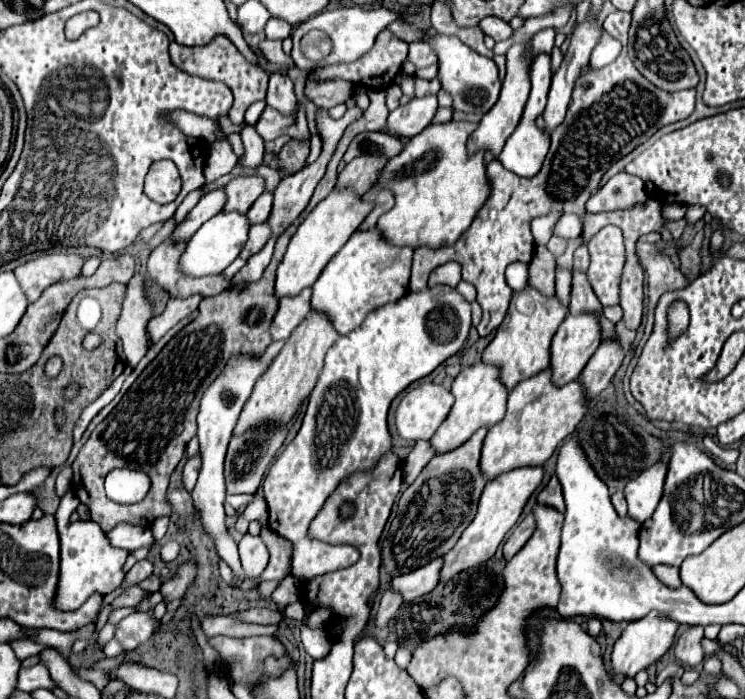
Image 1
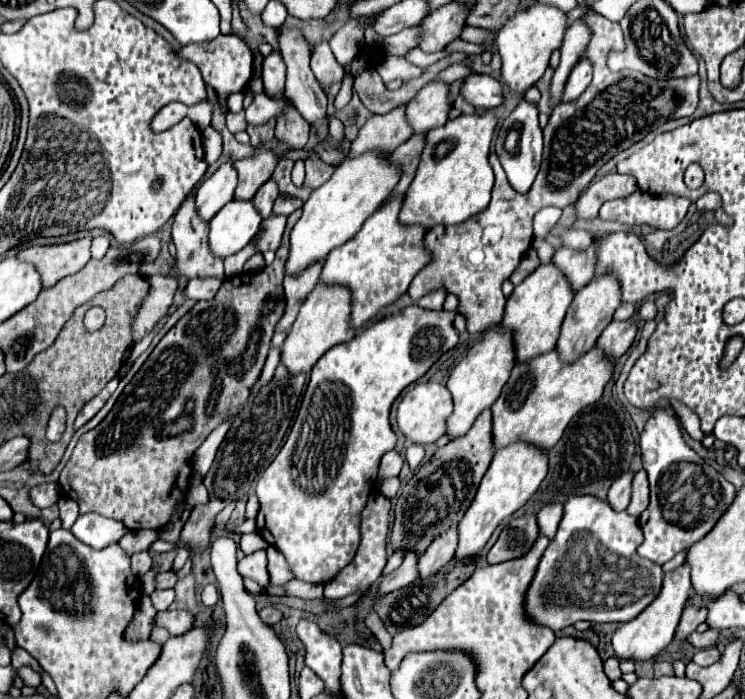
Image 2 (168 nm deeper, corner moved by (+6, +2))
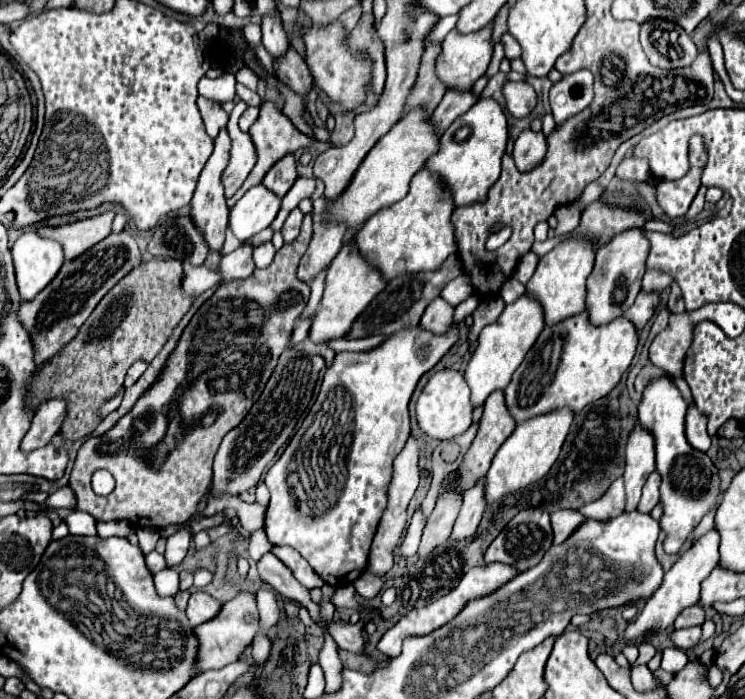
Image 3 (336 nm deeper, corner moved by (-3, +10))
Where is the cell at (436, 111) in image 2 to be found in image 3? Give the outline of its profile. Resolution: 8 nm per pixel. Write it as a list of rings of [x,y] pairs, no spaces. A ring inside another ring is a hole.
[[[486,26],[474,34],[454,34],[454,30],[444,38],[442,52],[436,60],[436,76],[440,82],[446,84],[446,90],[456,92],[468,92],[474,82],[486,72],[490,58],[492,58],[492,46],[490,46],[490,34],[492,28]]]

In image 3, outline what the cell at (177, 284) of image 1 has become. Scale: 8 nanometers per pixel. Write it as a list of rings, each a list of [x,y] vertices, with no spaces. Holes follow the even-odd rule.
[[[222,130],[218,134],[218,138],[214,140],[214,152],[208,158],[198,182],[196,182],[196,190],[190,202],[190,220],[194,222],[194,226],[202,232],[204,242],[208,244],[208,248],[212,252],[222,254],[222,246],[224,246],[224,238],[226,238],[226,228],[228,228],[228,206],[226,206],[226,198],[224,198],[224,190],[220,184],[220,174],[226,168],[226,162],[230,158],[230,138],[228,132]]]

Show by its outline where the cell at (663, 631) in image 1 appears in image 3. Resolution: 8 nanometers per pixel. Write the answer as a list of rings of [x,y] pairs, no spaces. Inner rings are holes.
[[[710,530],[708,534],[704,534],[698,542],[692,544],[692,548],[688,548],[686,552],[680,554],[680,558],[676,560],[676,564],[664,574],[664,580],[660,584],[660,588],[652,594],[652,598],[646,602],[644,610],[638,614],[636,620],[628,622],[622,638],[624,642],[638,642],[642,638],[646,638],[648,634],[654,634],[654,632],[662,632],[666,628],[670,628],[674,624],[674,620],[678,618],[678,614],[684,610],[684,608],[690,608],[694,604],[698,604],[698,598],[700,598],[700,584],[702,580],[718,566],[718,544],[720,544],[720,538],[716,534],[716,530]]]

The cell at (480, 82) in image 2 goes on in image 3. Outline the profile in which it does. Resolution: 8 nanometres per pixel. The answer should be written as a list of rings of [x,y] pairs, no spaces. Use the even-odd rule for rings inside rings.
[[[506,82],[502,88],[508,110],[516,118],[524,118],[536,106],[536,92],[528,82]]]

